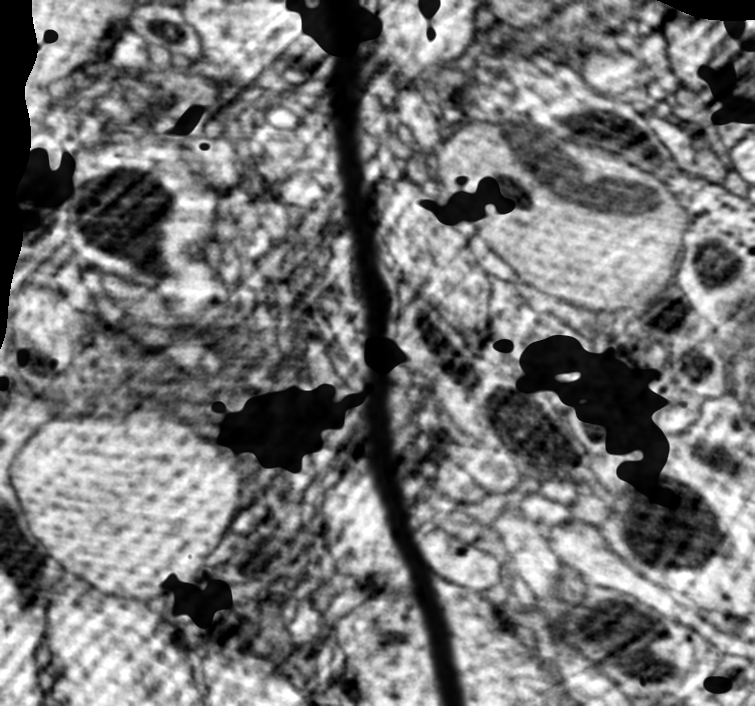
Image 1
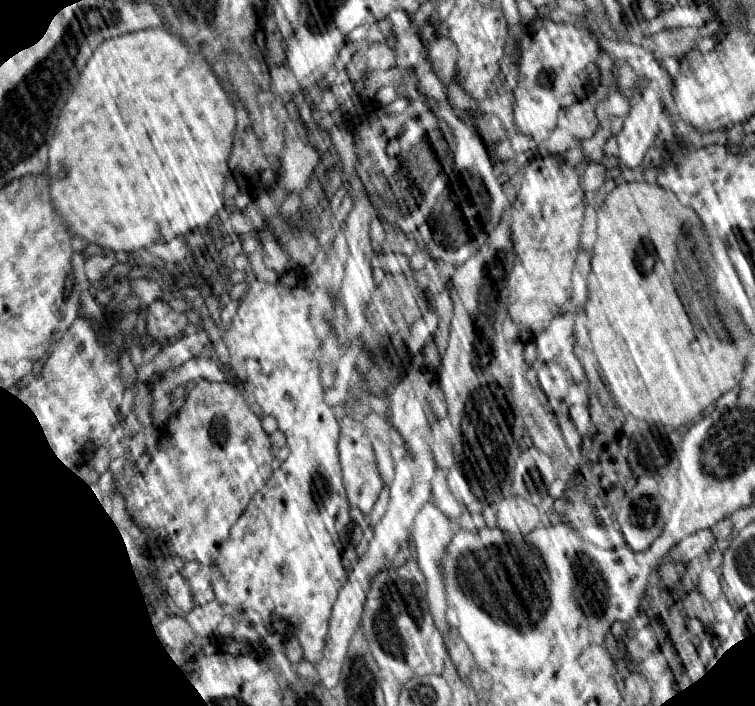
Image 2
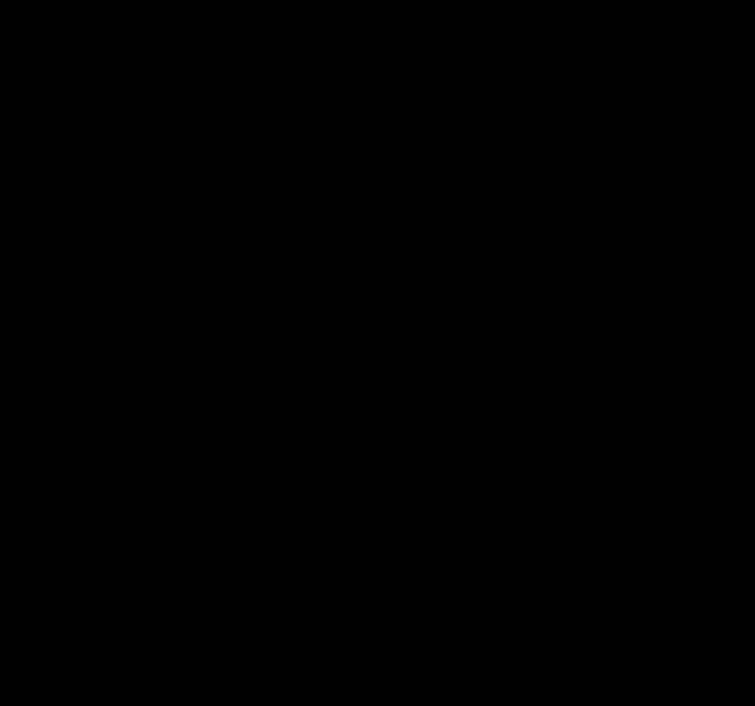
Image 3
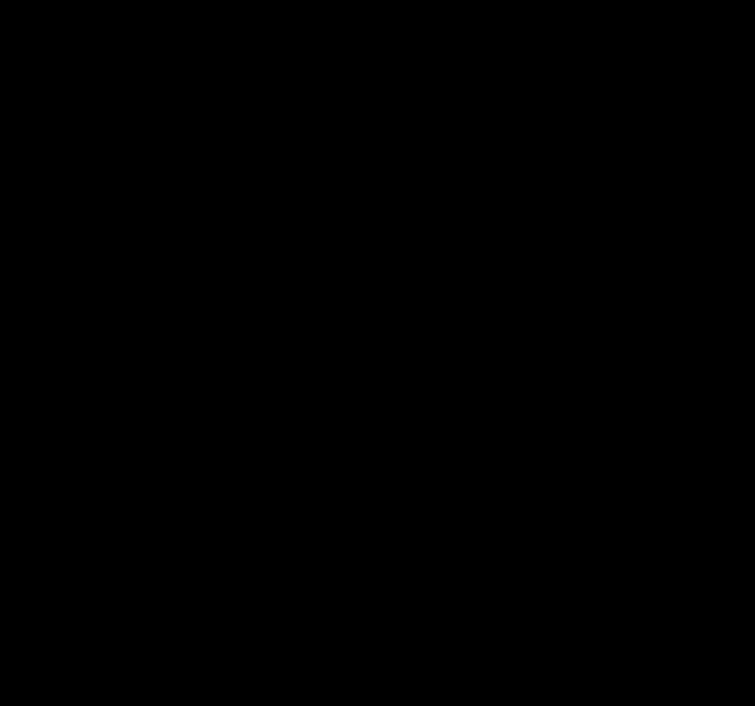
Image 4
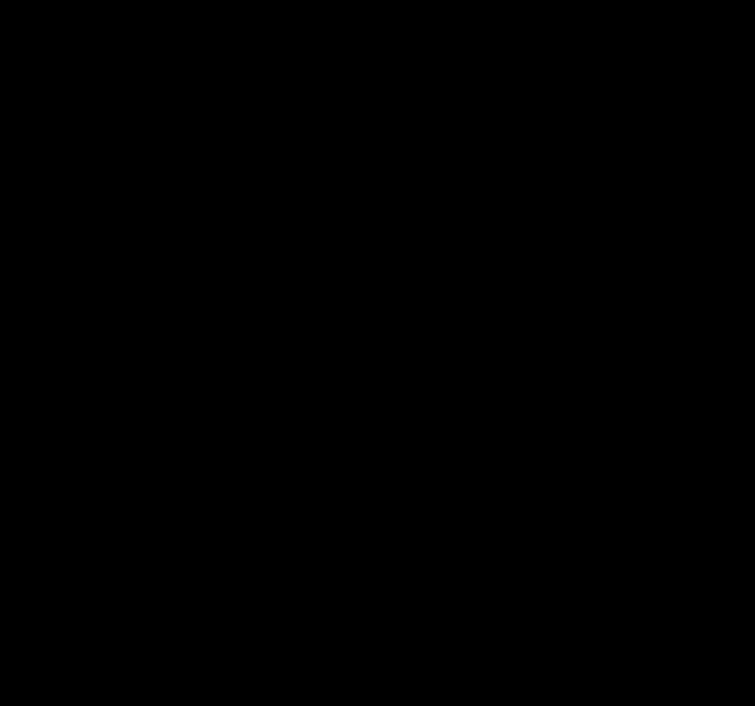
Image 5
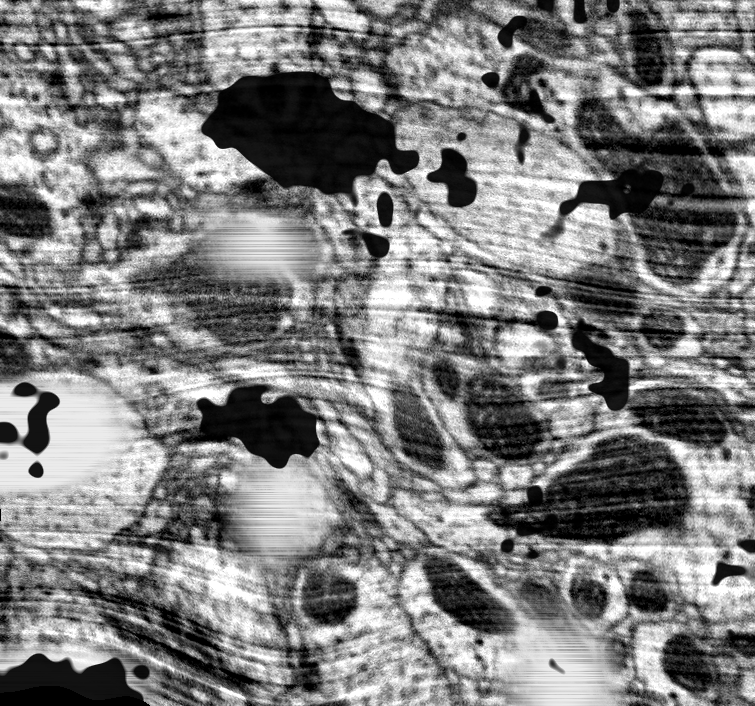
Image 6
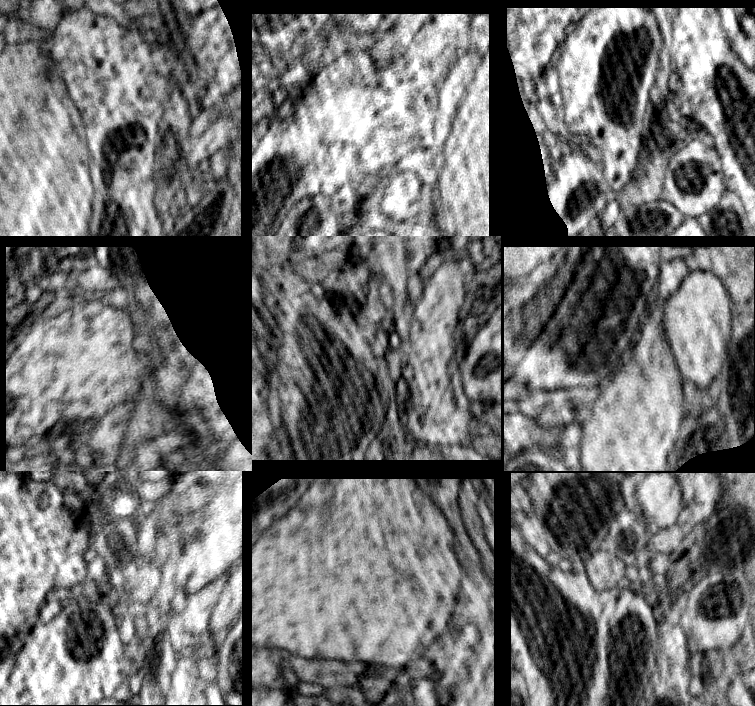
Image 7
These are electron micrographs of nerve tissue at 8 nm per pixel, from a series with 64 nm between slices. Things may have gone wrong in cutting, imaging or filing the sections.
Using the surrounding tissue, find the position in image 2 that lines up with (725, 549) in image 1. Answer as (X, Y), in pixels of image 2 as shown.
(522, 626)

